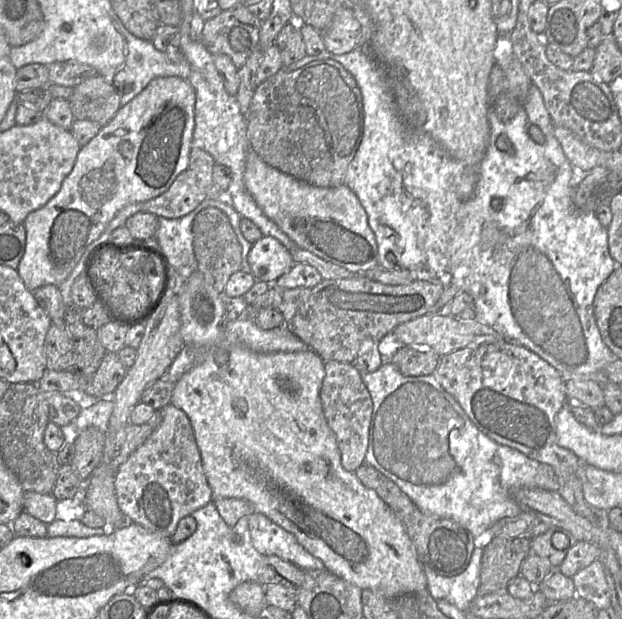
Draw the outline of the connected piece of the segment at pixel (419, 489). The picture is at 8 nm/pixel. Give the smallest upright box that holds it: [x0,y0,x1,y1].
[361,362,559,537]

